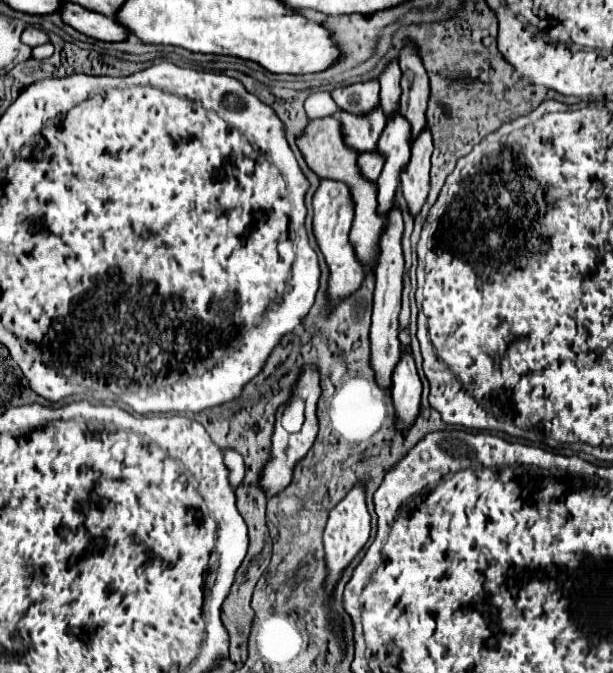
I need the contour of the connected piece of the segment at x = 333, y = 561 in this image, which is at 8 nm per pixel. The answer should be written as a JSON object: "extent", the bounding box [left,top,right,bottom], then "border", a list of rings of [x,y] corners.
{"extent":[324,482,370,590],"border":[[[358,482],[344,496],[344,500],[338,502],[336,508],[332,508],[326,530],[324,530],[324,550],[326,550],[326,566],[328,566],[326,586],[328,586],[328,590],[334,588],[334,584],[340,578],[340,572],[352,562],[352,558],[360,552],[360,548],[364,548],[368,538],[370,538],[370,514],[368,514],[368,506],[366,506],[366,484]]]}

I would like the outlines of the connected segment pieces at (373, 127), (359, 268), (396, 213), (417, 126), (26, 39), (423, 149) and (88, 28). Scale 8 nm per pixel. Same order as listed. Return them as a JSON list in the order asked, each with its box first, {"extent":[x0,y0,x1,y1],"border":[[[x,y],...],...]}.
[{"extent":[340,108,386,154],"border":[[[376,108],[366,116],[352,116],[348,112],[340,112],[340,128],[344,144],[348,144],[348,148],[352,148],[358,154],[376,150],[376,142],[384,126],[386,126],[386,116],[382,108]]]},{"extent":[314,180,364,306],"border":[[[322,180],[316,194],[314,194],[314,236],[318,242],[318,248],[324,254],[324,260],[328,264],[330,270],[330,278],[328,278],[328,300],[332,306],[338,306],[342,300],[346,300],[346,296],[354,294],[356,290],[360,290],[362,282],[364,282],[364,266],[360,264],[360,260],[354,254],[354,248],[348,240],[348,232],[352,226],[352,218],[354,218],[354,202],[350,196],[350,188],[344,182],[336,182],[336,180]]]},{"extent":[372,206,404,388],"border":[[[398,206],[386,216],[388,226],[380,238],[380,256],[376,264],[376,292],[374,292],[374,312],[372,312],[372,368],[376,372],[376,380],[382,388],[392,386],[392,372],[396,360],[400,358],[400,342],[398,342],[398,312],[400,312],[400,292],[402,292],[402,272],[404,272],[404,258],[402,258],[402,214]]]},{"extent":[400,44,428,140],"border":[[[412,44],[402,50],[400,56],[402,68],[402,98],[400,98],[400,116],[410,122],[412,140],[426,128],[426,102],[428,102],[428,74],[420,62],[420,56]]]},{"extent":[22,26,48,46],"border":[[[28,26],[24,32],[22,32],[22,42],[28,44],[28,46],[40,46],[40,44],[46,44],[48,42],[48,34],[40,28],[34,28],[34,26]]]},{"extent":[402,130,432,218],"border":[[[424,130],[412,142],[412,158],[408,162],[408,170],[402,176],[402,194],[408,204],[408,212],[414,218],[424,206],[430,190],[430,156],[432,156],[432,138],[428,130]]]},{"extent":[60,2,130,42],"border":[[[72,2],[62,6],[60,16],[64,18],[66,24],[76,28],[78,32],[82,32],[90,38],[102,40],[102,42],[124,42],[130,36],[130,32],[116,18],[102,16],[98,12],[86,10],[86,8],[72,4]]]}]

